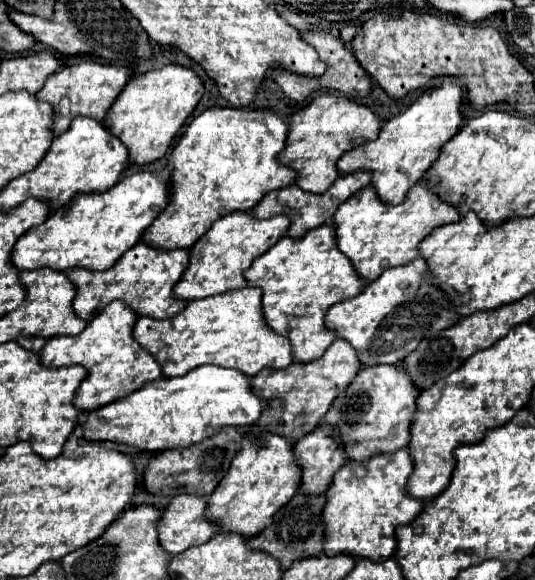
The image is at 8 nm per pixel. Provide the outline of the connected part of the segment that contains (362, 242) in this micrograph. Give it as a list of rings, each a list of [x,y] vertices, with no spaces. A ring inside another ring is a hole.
[[[426,180],[418,182],[410,192],[406,202],[400,206],[390,206],[378,200],[374,188],[366,186],[356,192],[352,200],[346,200],[336,210],[332,224],[336,228],[336,244],[338,250],[352,262],[356,274],[366,282],[376,280],[390,266],[404,266],[418,256],[418,244],[430,236],[436,228],[454,224],[460,220],[456,208],[444,204],[430,188],[426,188]]]

